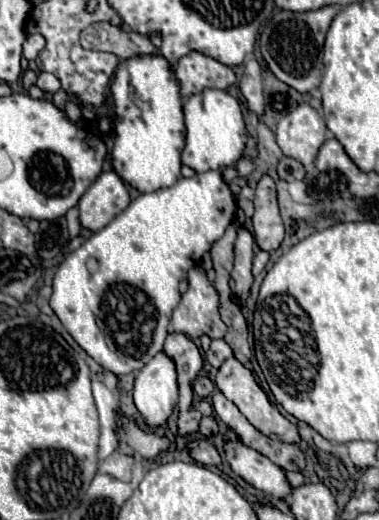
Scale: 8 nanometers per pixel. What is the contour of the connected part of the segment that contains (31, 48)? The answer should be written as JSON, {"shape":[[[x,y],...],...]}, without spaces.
{"shape":[[[33,33],[33,35],[27,35],[25,43],[23,43],[23,55],[25,59],[33,61],[45,47],[45,37],[39,35],[39,33]]]}

